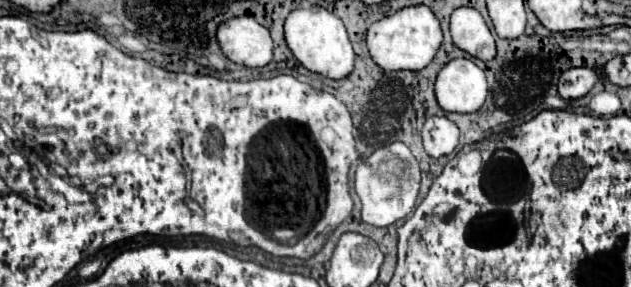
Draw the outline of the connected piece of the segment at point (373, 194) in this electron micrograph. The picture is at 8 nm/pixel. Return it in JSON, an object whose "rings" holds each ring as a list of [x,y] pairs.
{"rings":[[[393,142],[385,148],[375,150],[367,160],[357,166],[355,172],[355,192],[363,204],[361,218],[371,226],[391,226],[397,220],[403,220],[415,208],[419,194],[421,170],[411,154],[411,150],[403,142]]]}

